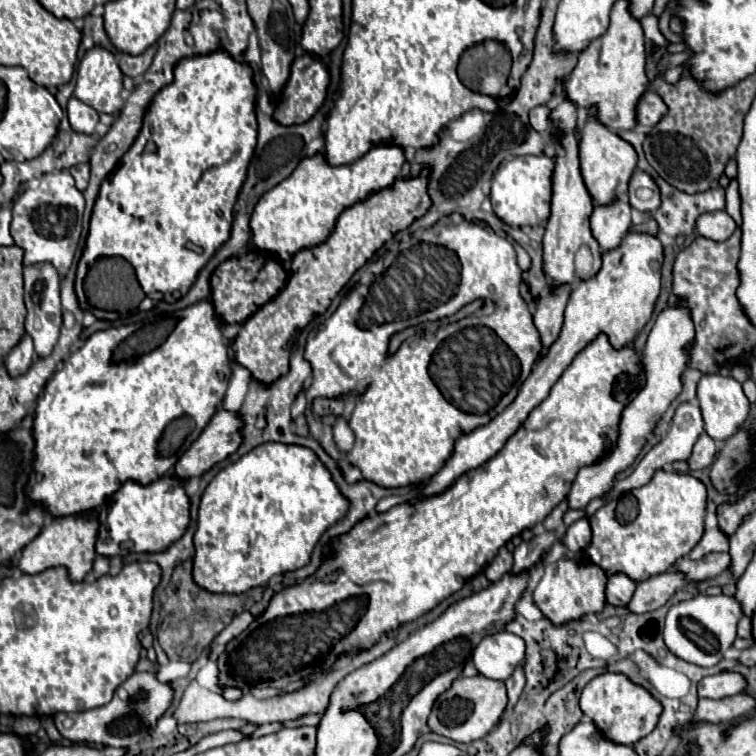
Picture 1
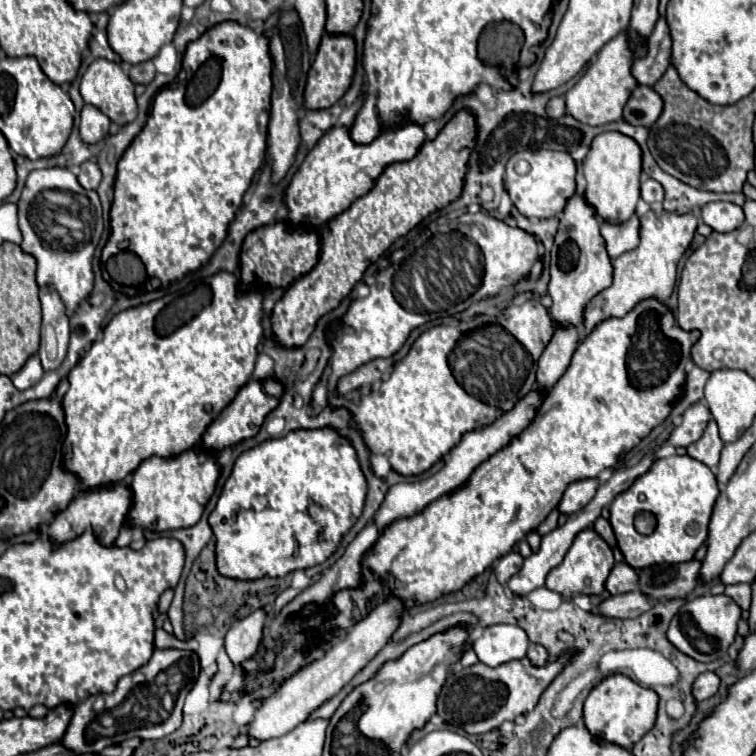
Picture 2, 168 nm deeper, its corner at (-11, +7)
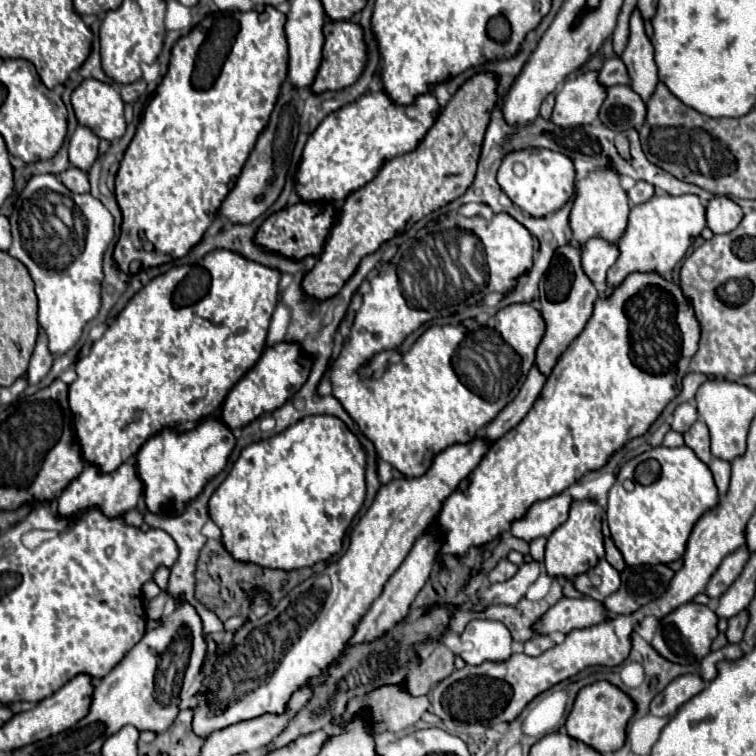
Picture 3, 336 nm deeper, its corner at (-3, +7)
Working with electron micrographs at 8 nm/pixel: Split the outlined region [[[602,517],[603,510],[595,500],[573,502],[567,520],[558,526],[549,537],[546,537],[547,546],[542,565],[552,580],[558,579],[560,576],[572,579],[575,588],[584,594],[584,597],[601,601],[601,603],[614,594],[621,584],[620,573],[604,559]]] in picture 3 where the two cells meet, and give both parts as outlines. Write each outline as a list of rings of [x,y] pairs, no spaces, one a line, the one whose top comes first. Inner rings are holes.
[[[595,500],[573,502],[567,520],[558,526],[549,537],[546,537],[547,546],[542,567],[552,580],[558,579],[560,576],[568,579],[576,578],[589,572],[591,568],[595,568],[595,565],[604,559],[604,535],[601,533],[602,517],[603,510]]]
[[[605,559],[599,561],[589,572],[572,578],[572,581],[584,597],[601,601],[601,603],[614,594],[621,584],[620,573]]]

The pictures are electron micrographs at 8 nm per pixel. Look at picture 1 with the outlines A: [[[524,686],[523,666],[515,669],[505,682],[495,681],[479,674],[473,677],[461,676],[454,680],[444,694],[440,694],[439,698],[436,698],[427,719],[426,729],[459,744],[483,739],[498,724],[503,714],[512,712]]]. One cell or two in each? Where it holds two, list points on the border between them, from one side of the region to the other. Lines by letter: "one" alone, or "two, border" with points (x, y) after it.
A: two, border (505, 682), (507, 701), (504, 710), (506, 712)

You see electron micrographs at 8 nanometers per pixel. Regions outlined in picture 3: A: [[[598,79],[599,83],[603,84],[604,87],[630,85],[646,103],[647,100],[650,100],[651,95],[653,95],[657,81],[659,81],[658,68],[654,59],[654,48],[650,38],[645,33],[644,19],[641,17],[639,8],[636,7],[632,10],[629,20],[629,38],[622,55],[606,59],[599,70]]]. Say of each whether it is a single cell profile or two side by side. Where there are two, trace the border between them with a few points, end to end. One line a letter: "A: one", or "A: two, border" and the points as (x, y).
A: two, border (620, 57), (619, 59), (626, 67), (627, 74), (630, 77), (630, 84)

